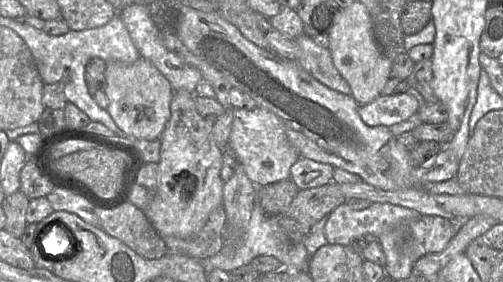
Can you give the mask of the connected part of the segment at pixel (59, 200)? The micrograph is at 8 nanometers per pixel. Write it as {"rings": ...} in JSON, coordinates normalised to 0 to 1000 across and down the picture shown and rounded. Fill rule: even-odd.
{"rings":[[[107,667],[93,695],[107,748],[141,752],[187,805],[203,812],[201,791],[189,759],[189,734],[165,699],[121,667]]]}

